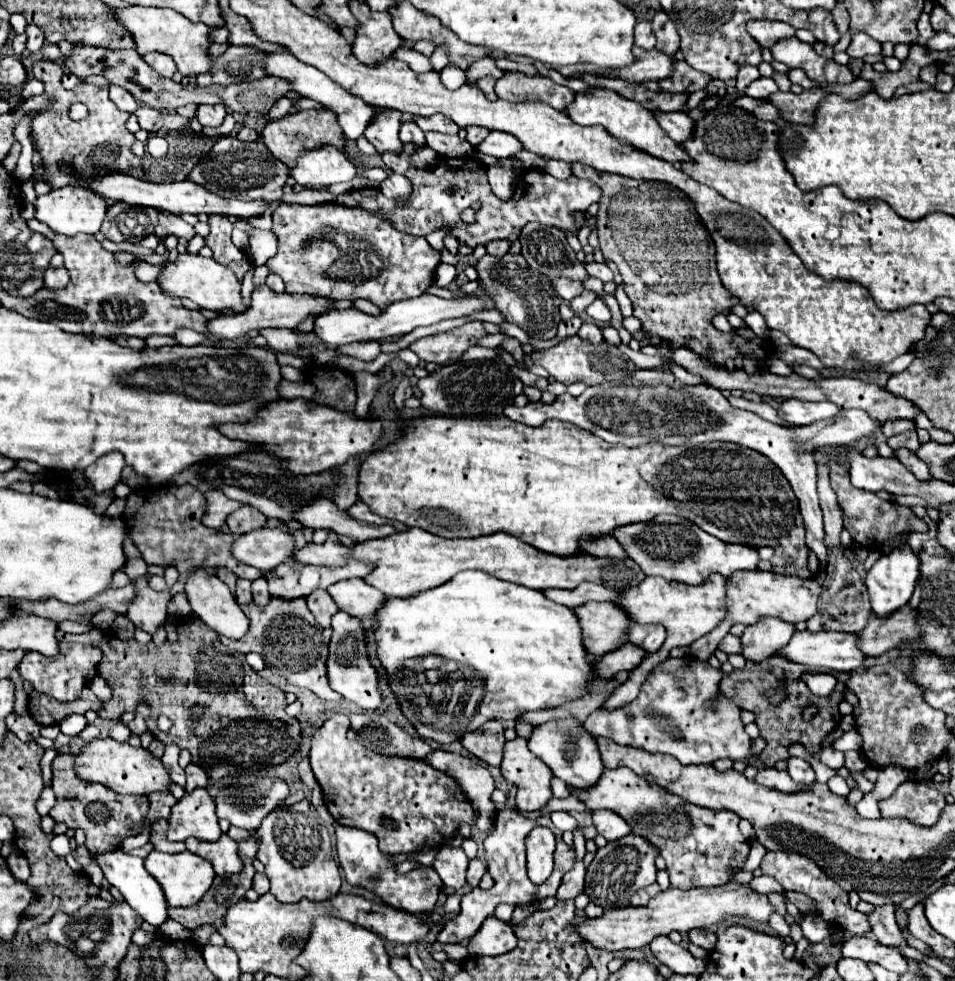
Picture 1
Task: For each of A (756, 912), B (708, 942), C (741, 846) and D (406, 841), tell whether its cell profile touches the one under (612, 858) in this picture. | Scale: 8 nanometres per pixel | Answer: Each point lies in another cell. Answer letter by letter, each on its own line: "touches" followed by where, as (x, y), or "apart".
A: touches (617, 907)
B: apart
C: touches (648, 841)
D: apart

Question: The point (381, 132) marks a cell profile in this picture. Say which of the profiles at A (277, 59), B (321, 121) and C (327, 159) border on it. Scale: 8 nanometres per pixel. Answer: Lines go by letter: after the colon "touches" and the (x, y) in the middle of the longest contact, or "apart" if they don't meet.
A: touches (369, 125)
B: apart
C: apart

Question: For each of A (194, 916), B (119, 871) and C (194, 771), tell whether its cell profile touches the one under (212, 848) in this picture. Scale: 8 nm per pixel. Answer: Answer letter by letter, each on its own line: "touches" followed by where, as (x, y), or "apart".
A: touches (241, 864)
B: apart
C: apart

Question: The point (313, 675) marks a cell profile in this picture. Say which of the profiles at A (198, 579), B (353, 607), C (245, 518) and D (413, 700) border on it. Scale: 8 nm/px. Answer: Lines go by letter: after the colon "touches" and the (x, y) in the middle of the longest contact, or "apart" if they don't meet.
A: touches (249, 624)
B: apart
C: apart
D: apart

